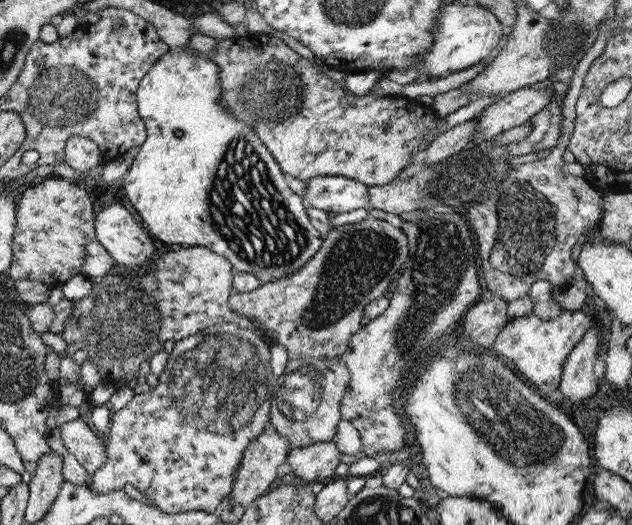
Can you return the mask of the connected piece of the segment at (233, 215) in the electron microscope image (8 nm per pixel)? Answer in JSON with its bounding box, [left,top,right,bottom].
[123,48,323,283]

